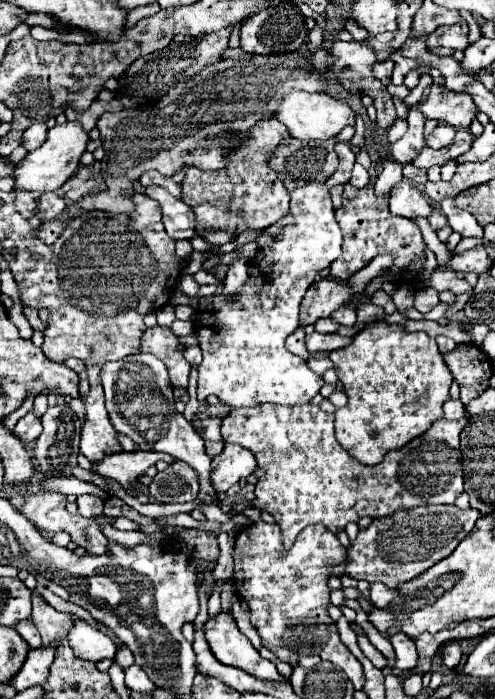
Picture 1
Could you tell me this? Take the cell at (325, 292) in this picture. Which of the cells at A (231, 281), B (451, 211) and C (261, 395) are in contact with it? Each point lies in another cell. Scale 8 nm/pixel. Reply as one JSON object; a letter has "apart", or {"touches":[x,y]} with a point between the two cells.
{"A":"apart","B":"apart","C":{"touches":[301,301]}}

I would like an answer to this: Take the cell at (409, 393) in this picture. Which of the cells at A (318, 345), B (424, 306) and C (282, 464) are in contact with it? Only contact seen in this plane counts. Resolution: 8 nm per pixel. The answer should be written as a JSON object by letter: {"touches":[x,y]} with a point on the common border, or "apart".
{"A":{"touches":[339,347]},"B":"apart","C":{"touches":[386,454]}}

